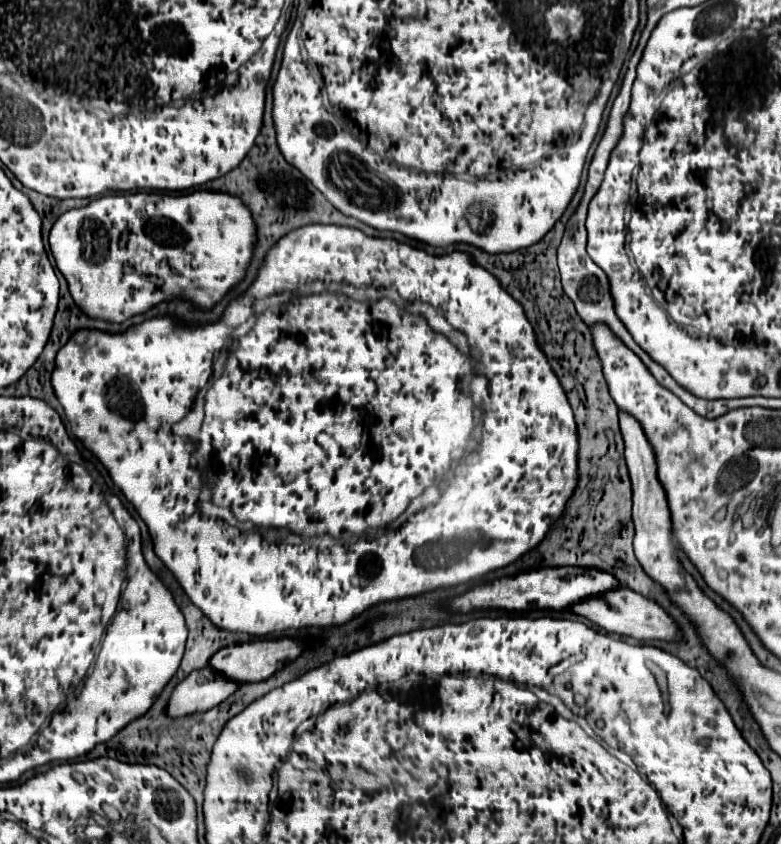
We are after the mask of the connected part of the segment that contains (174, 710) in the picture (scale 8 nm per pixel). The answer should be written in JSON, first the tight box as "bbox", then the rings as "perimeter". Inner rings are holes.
{"bbox":[166,668,238,718],"perimeter":[[[210,668],[190,672],[182,682],[176,684],[166,706],[170,718],[180,718],[196,712],[206,712],[226,700],[238,690],[238,684],[222,678],[222,674]]]}

